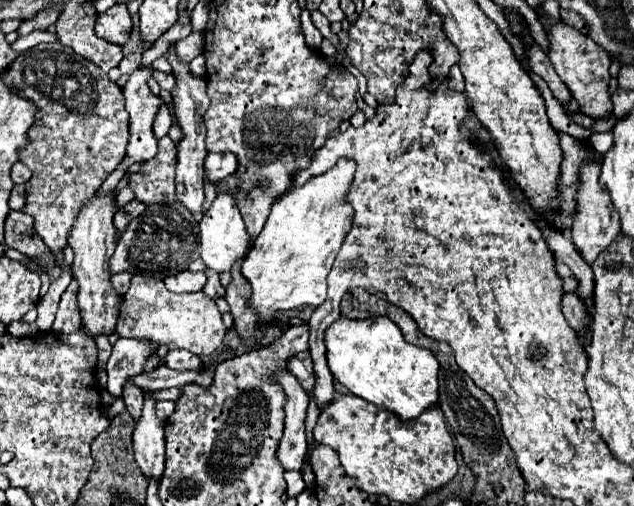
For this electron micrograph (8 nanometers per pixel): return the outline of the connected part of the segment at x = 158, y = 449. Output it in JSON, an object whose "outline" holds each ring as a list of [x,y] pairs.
{"outline":[[[144,391],[142,415],[136,421],[134,433],[134,457],[144,475],[156,481],[164,471],[164,421],[156,417],[156,399],[150,391]]]}

